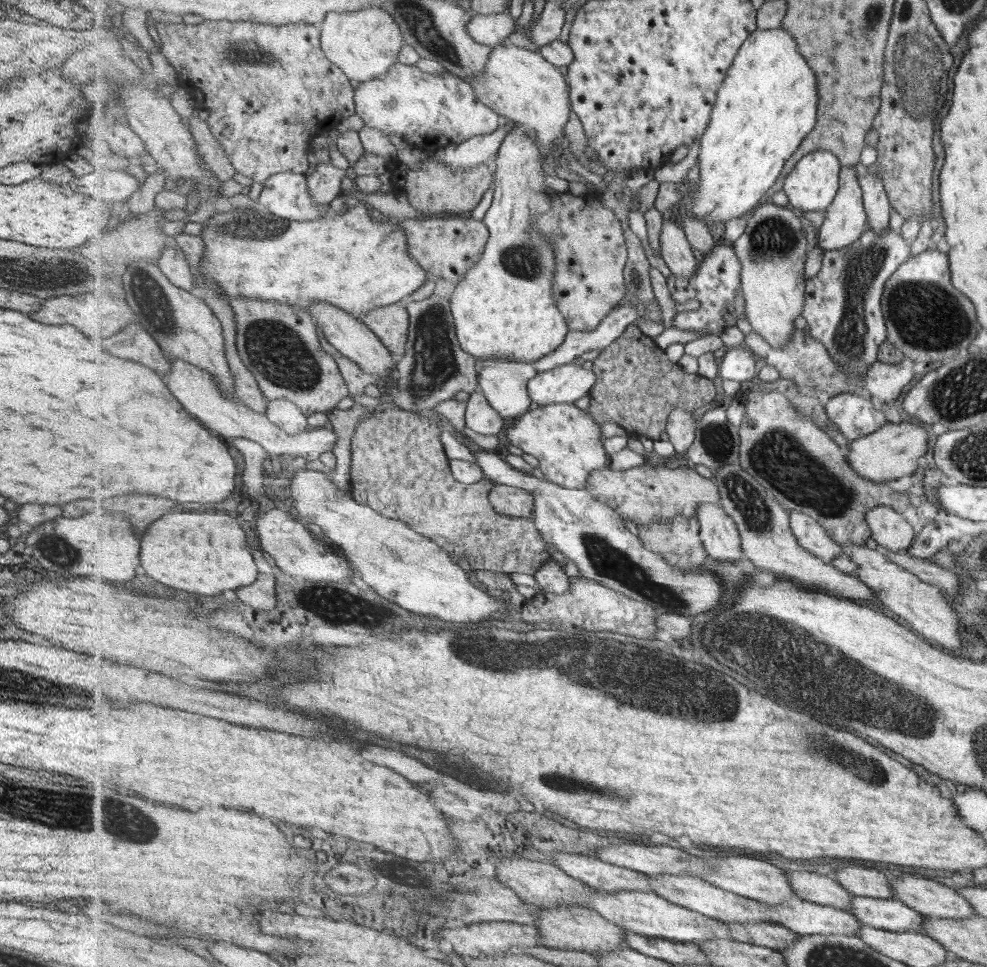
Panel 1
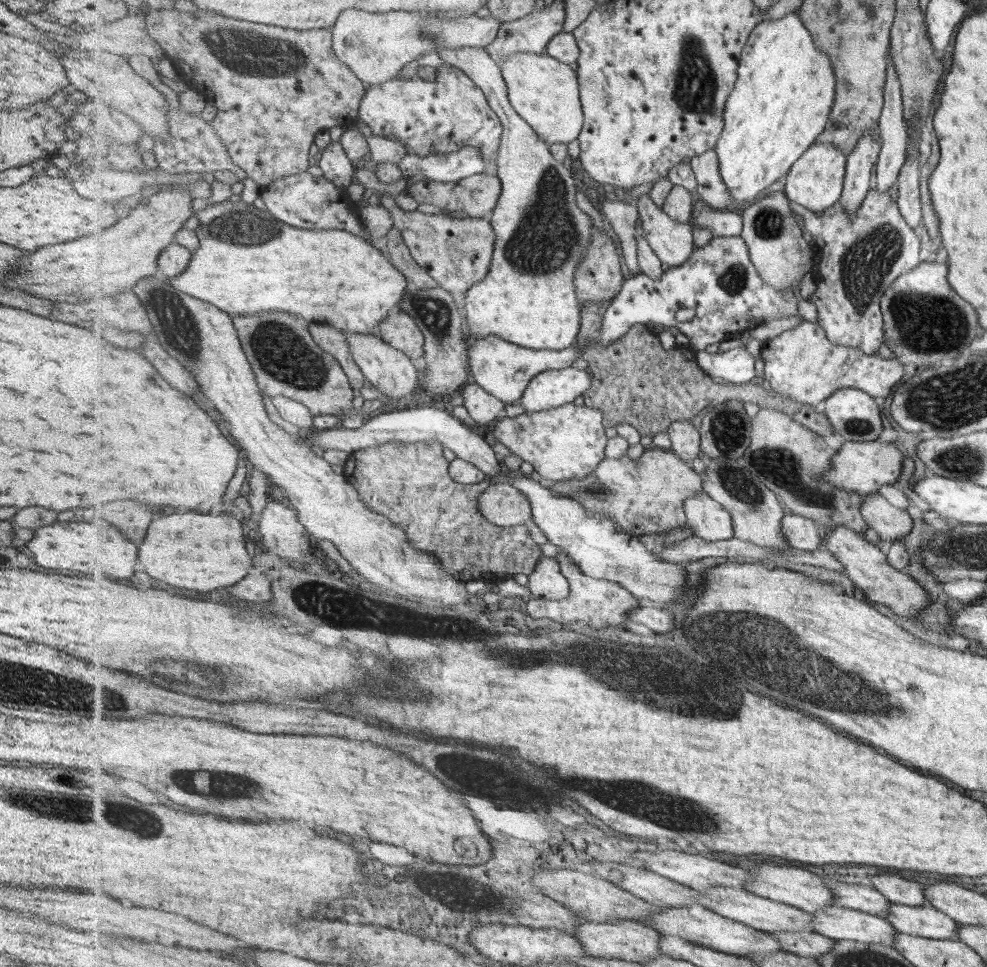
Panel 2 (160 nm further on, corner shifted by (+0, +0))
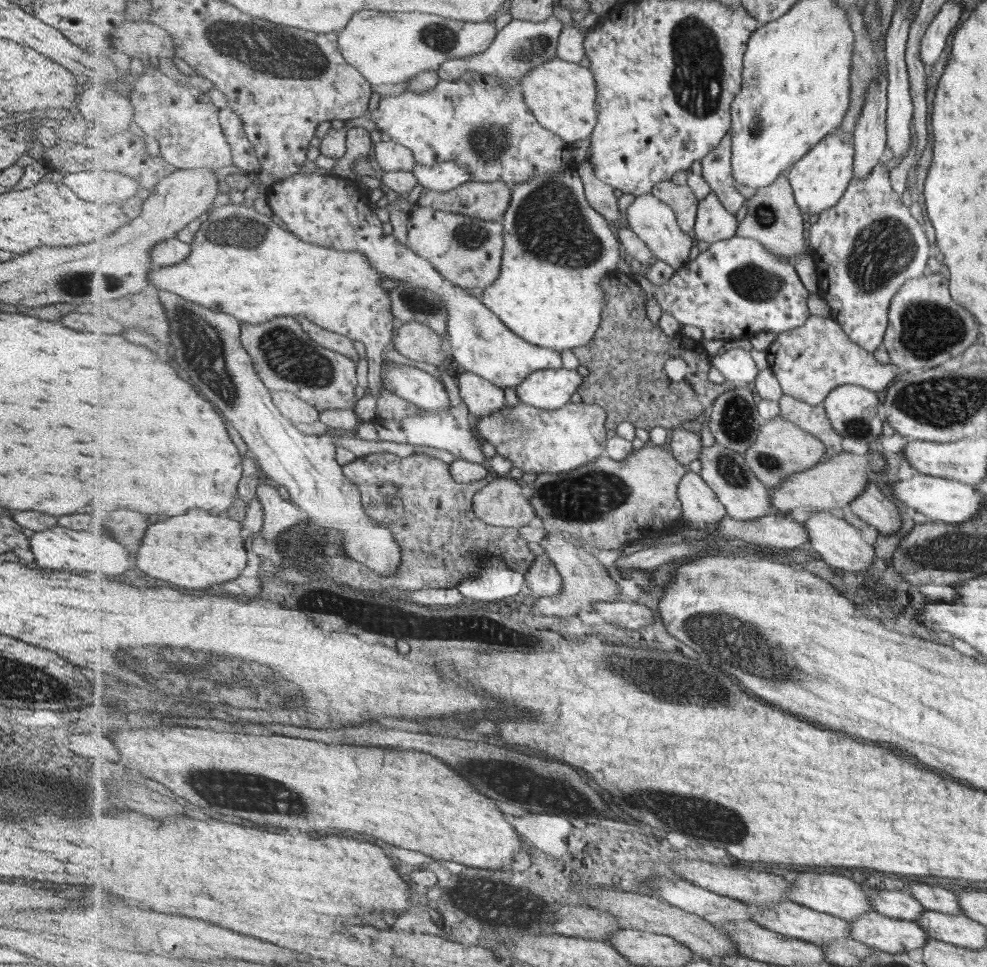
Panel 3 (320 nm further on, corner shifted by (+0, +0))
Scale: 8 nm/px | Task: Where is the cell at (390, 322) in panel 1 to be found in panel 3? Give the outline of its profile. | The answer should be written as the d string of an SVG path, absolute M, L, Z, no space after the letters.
M415 320L398 325L392 345L413 361L429 362L435 367L444 367L449 361L447 352L443 350L443 336Z

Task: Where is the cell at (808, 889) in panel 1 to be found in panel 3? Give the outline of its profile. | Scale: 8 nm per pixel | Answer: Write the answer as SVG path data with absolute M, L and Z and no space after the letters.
M880 890L879 895L870 896L875 911L896 919L915 921L926 911L922 902L907 890Z

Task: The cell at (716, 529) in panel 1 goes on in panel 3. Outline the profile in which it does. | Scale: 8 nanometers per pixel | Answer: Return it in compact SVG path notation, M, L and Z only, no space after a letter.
M688 469L684 479L680 482L678 492L684 508L683 516L686 521L692 524L692 528L702 529L705 532L711 530L713 532L716 526L724 520L725 515L728 514L728 509L720 501L720 497L711 488L711 485L707 484L699 473L692 472L690 469Z

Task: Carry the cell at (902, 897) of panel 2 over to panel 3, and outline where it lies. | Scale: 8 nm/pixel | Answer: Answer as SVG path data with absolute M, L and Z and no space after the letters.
M917 884L907 891L911 891L913 896L923 903L927 911L962 914L955 890L945 890L945 888L937 888L937 886L929 886L929 884Z

